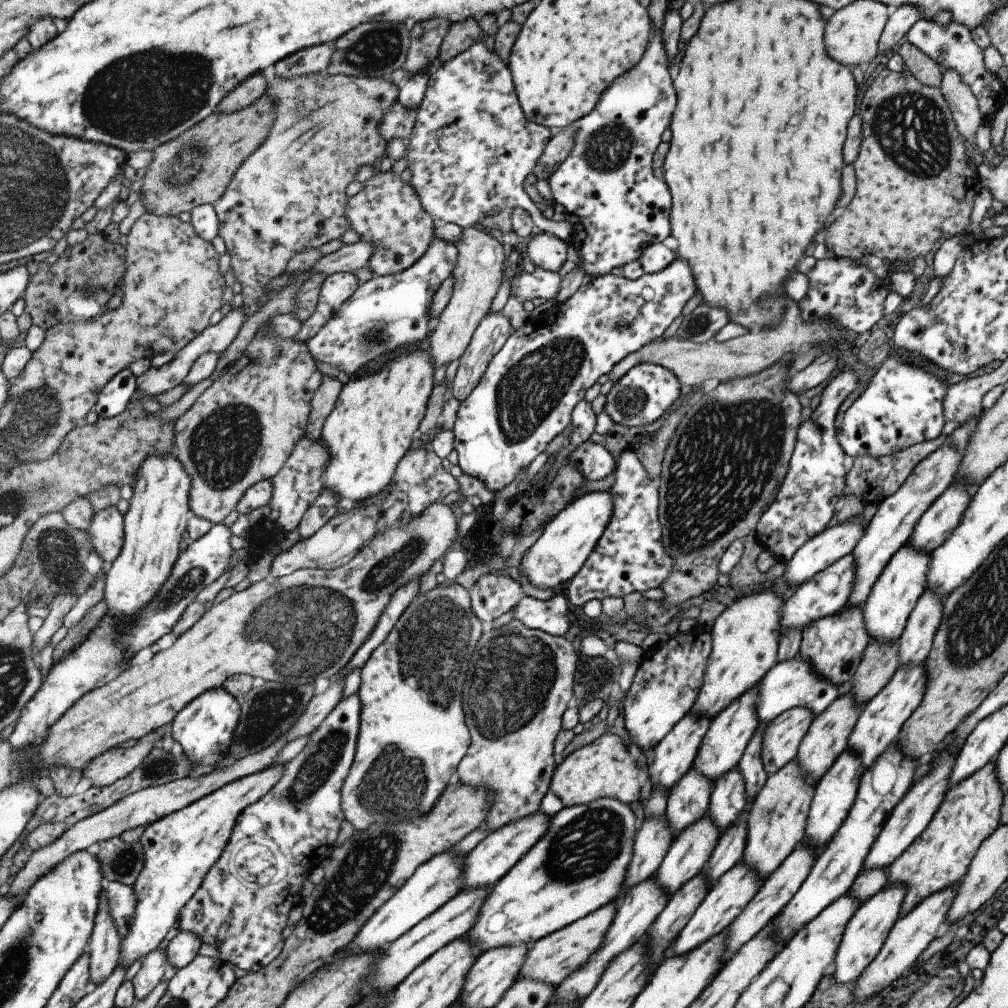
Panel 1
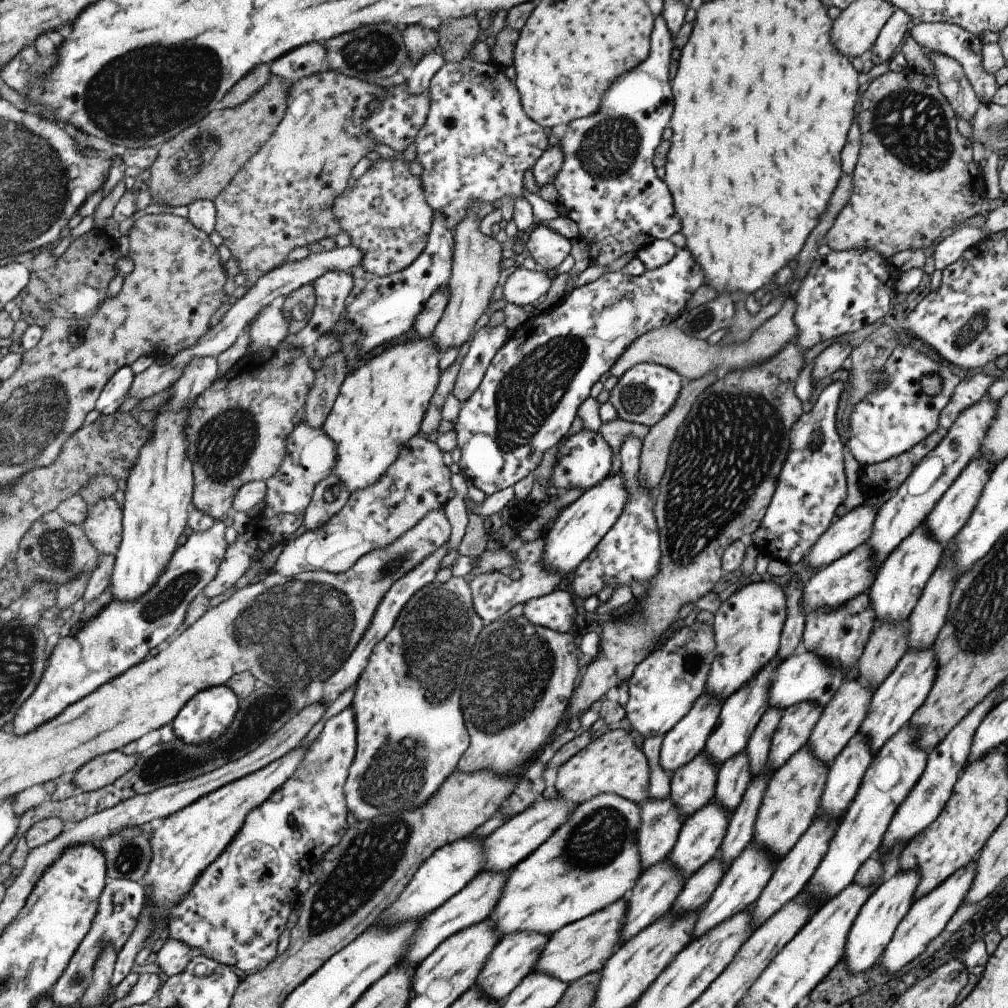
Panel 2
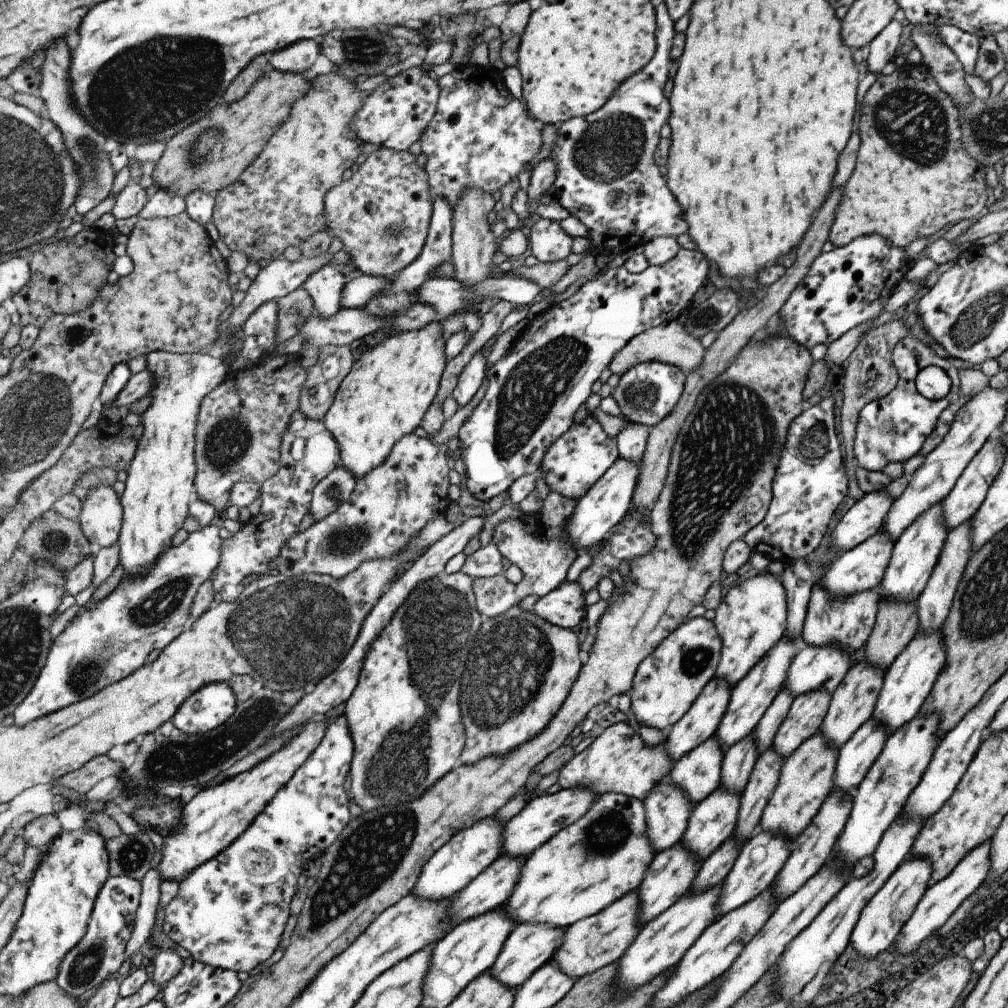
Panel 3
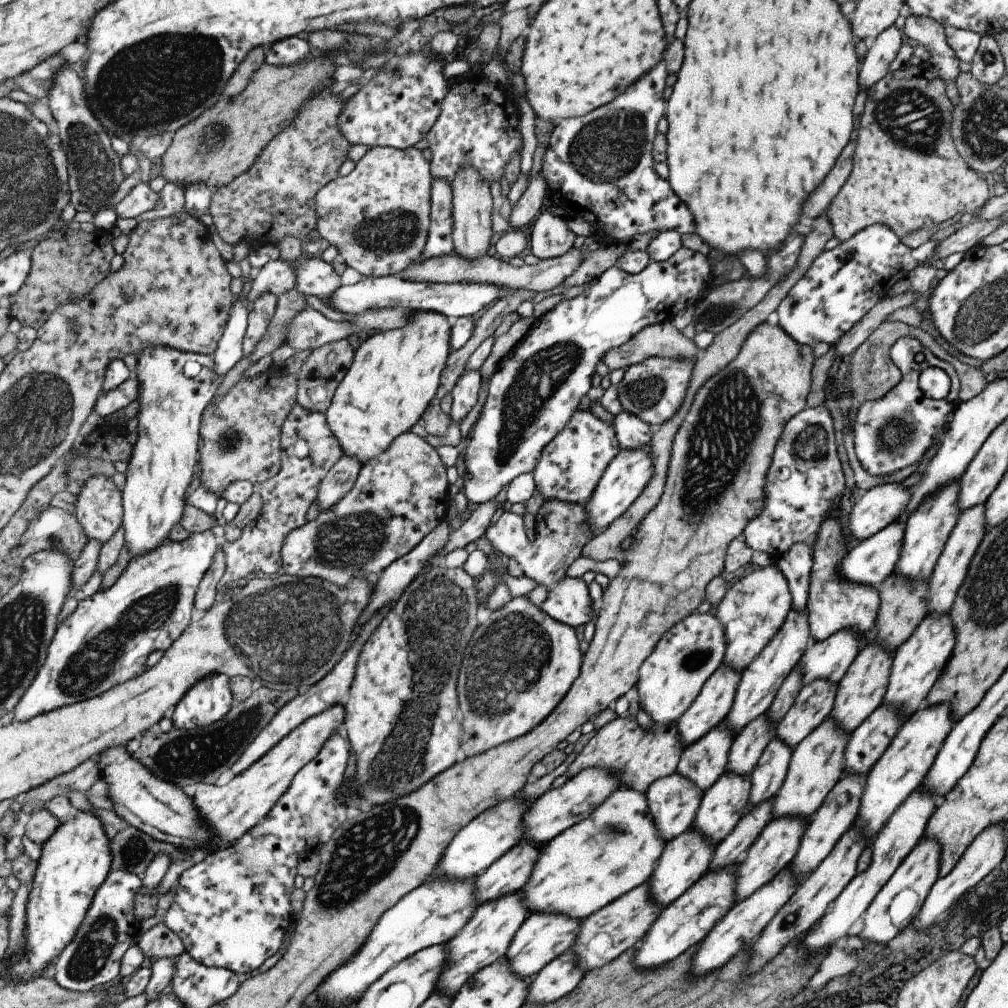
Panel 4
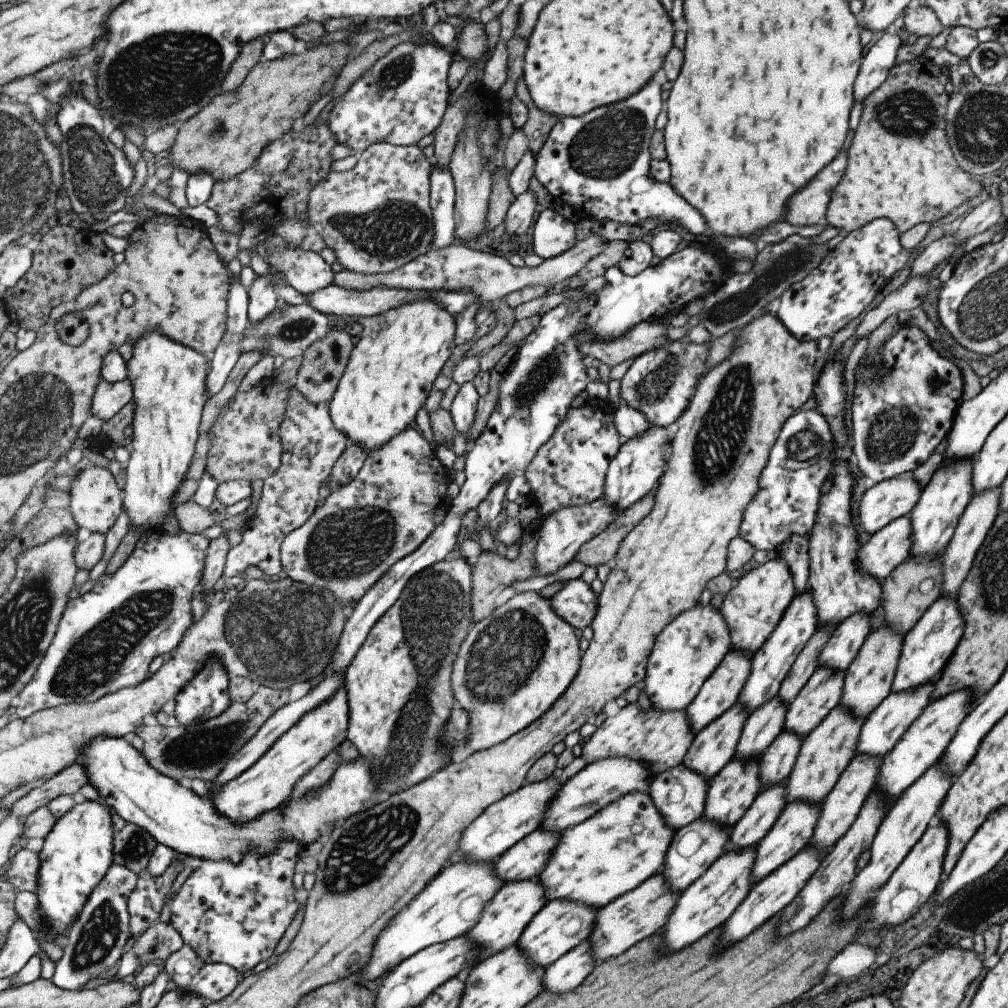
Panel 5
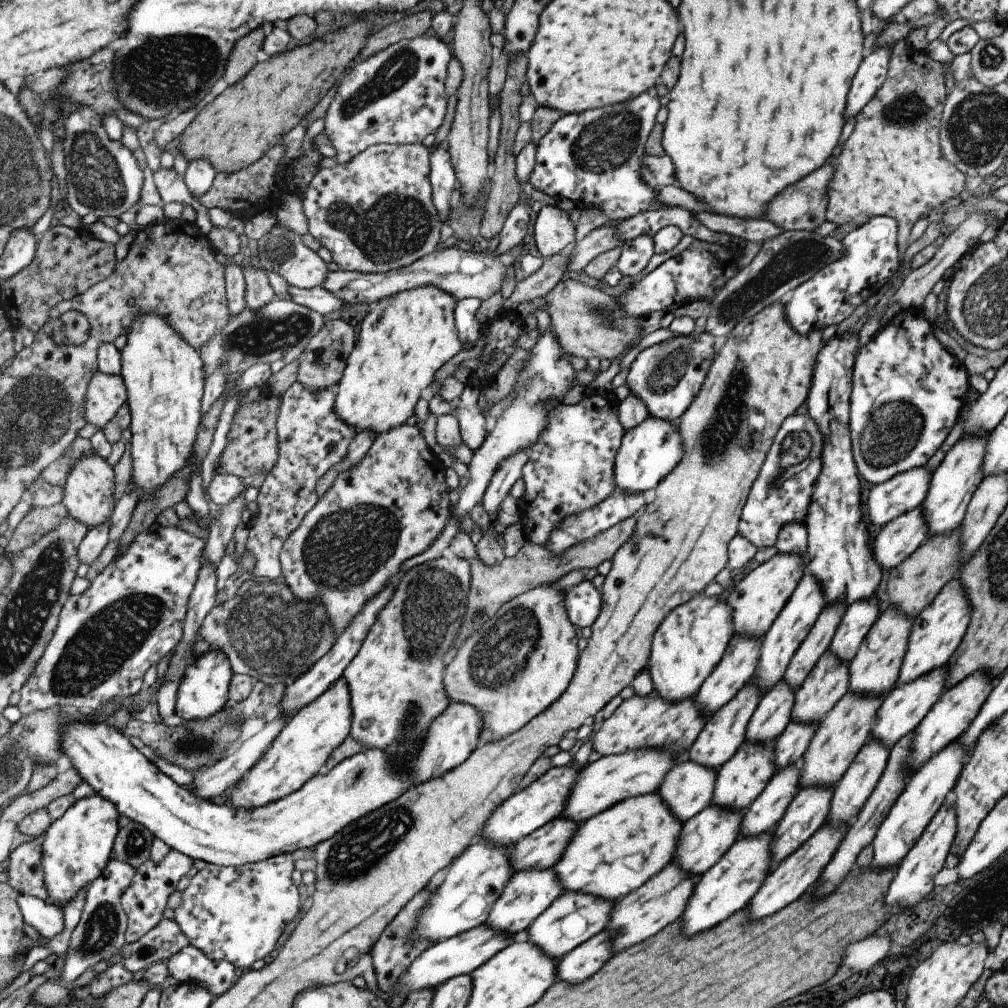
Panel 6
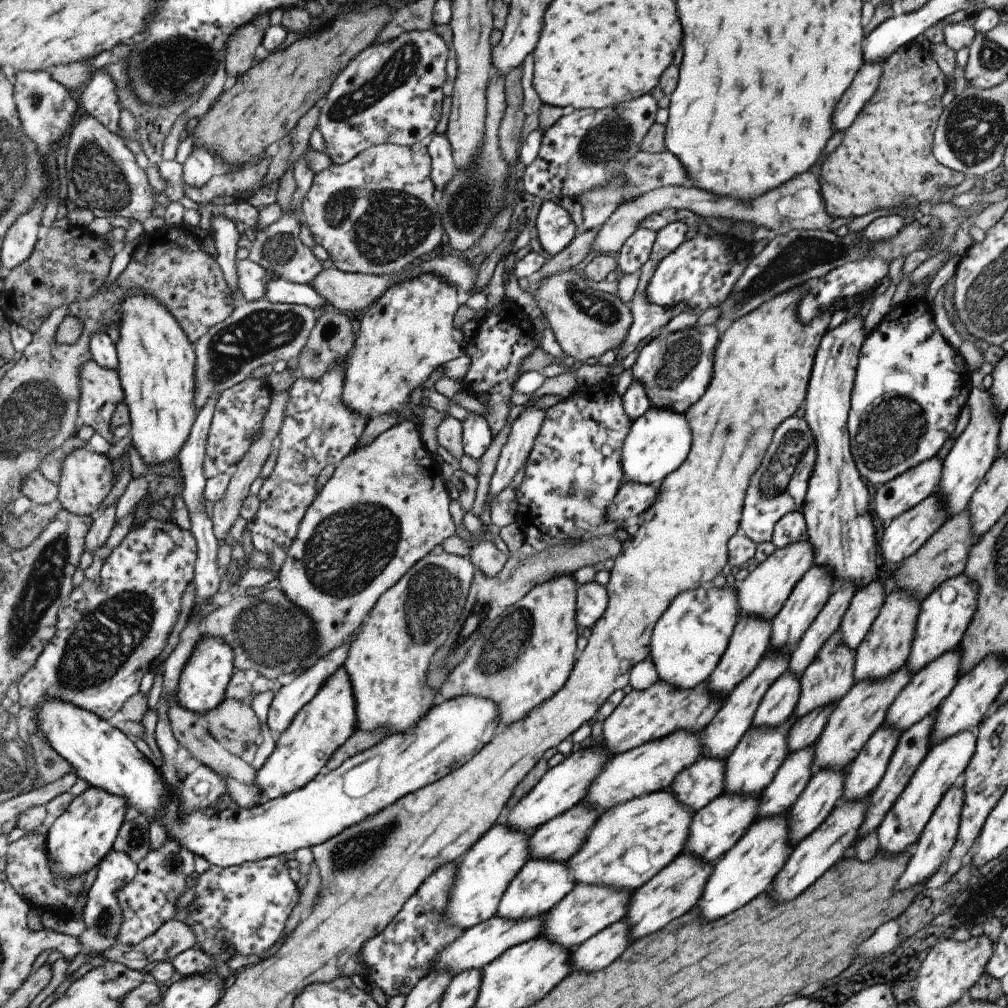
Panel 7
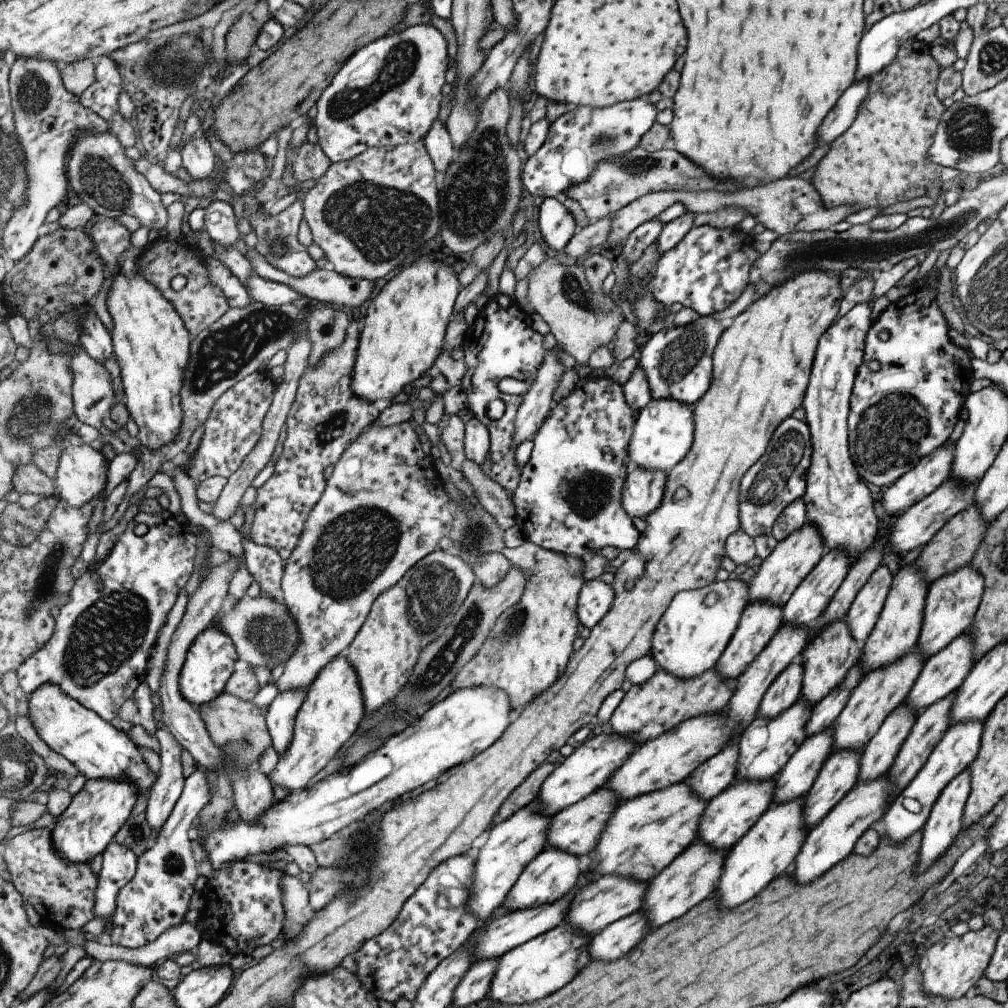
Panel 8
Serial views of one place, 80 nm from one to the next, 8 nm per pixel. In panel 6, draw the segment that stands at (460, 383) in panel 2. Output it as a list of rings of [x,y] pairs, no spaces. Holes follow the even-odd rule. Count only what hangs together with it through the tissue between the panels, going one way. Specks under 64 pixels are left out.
[[[465,384],[459,399],[453,403],[460,440],[471,451],[481,446],[488,432],[485,428],[485,418],[477,407],[479,394],[479,389]]]

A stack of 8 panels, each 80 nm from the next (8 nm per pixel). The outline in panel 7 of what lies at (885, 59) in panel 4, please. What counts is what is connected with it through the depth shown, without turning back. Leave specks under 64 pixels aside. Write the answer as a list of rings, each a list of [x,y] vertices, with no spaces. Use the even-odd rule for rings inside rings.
[[[865,63],[859,67],[857,74],[835,104],[831,113],[831,126],[835,132],[844,131],[855,120],[857,113],[876,89],[881,63]]]

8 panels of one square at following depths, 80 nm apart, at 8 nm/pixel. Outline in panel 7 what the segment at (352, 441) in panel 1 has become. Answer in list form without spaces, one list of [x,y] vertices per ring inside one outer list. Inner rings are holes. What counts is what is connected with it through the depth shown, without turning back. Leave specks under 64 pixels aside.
[[[419,273],[400,283],[393,283],[364,314],[359,335],[347,358],[344,401],[371,419],[388,412],[399,416],[405,412],[409,392],[425,382],[425,378],[443,362],[464,358],[465,343],[461,332],[453,330],[453,314],[457,310],[456,288],[435,273]]]

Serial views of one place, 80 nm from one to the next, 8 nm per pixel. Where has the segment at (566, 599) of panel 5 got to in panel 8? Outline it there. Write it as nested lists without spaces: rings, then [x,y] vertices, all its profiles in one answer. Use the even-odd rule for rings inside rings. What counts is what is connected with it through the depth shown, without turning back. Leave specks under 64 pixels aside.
[[[600,579],[584,581],[576,602],[578,622],[593,628],[607,614],[613,602],[614,592]]]

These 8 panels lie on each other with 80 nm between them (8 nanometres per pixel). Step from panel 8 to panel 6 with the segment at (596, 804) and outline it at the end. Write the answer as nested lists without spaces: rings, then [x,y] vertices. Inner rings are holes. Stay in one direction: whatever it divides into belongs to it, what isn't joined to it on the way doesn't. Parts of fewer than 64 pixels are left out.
[[[559,815],[520,838],[510,852],[510,865],[514,872],[551,869],[561,858],[580,824]]]

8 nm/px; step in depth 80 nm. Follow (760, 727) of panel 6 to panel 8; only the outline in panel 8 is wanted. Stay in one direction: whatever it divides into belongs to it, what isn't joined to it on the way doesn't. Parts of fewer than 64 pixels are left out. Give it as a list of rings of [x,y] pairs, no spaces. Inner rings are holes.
[[[791,661],[769,685],[758,704],[757,716],[775,718],[788,709],[800,696],[803,676],[802,663]]]

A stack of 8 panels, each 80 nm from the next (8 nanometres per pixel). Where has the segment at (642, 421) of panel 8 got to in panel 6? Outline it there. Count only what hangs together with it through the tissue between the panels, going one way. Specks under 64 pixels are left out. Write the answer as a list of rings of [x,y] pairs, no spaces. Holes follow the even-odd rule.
[[[647,416],[641,424],[637,424],[633,430],[624,432],[619,449],[613,460],[613,488],[617,492],[629,494],[641,494],[653,489],[659,480],[663,479],[675,468],[675,464],[681,460],[681,438],[677,432],[676,422],[665,422],[653,416]]]

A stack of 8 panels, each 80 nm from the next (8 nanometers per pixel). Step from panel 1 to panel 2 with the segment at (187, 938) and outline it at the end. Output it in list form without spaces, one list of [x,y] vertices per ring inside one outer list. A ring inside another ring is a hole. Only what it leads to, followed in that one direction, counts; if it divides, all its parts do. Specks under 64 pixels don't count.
[[[166,938],[163,947],[158,951],[156,964],[161,972],[169,977],[182,973],[196,952],[184,942]]]

